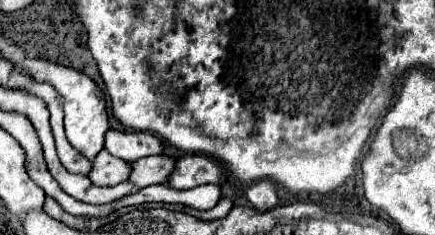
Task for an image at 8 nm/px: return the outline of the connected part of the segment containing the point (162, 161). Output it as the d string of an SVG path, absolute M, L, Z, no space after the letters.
M151 155L151 157L143 157L131 163L131 173L129 173L129 181L137 187L149 187L155 183L165 183L167 177L171 175L171 167L175 167L175 159L167 157L167 155Z

